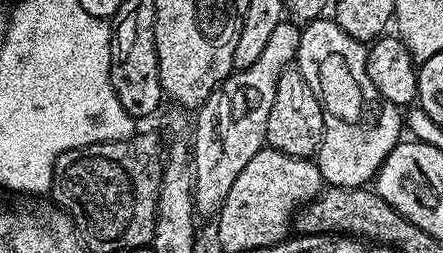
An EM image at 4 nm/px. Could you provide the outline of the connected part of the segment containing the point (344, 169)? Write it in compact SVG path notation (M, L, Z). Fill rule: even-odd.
M318 17L301 29L294 66L317 94L320 106L324 109L324 135L314 161L328 186L355 190L367 187L371 183L368 181L385 169L387 157L402 138L401 107L390 104L390 100L386 100L380 95L378 88L374 88L370 81L370 72L366 72L367 59L368 46L354 40L354 36L346 36L346 32L342 32L342 28L331 17Z

